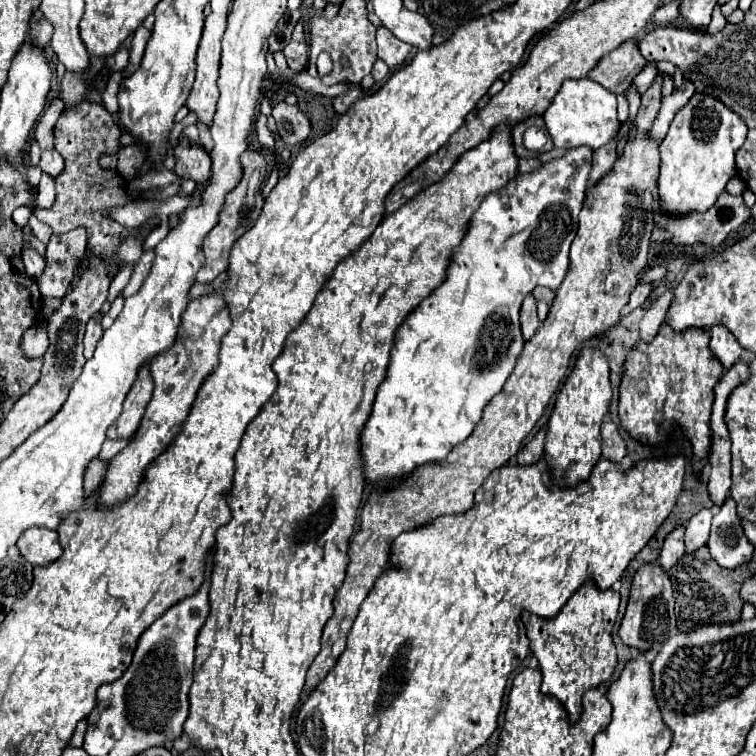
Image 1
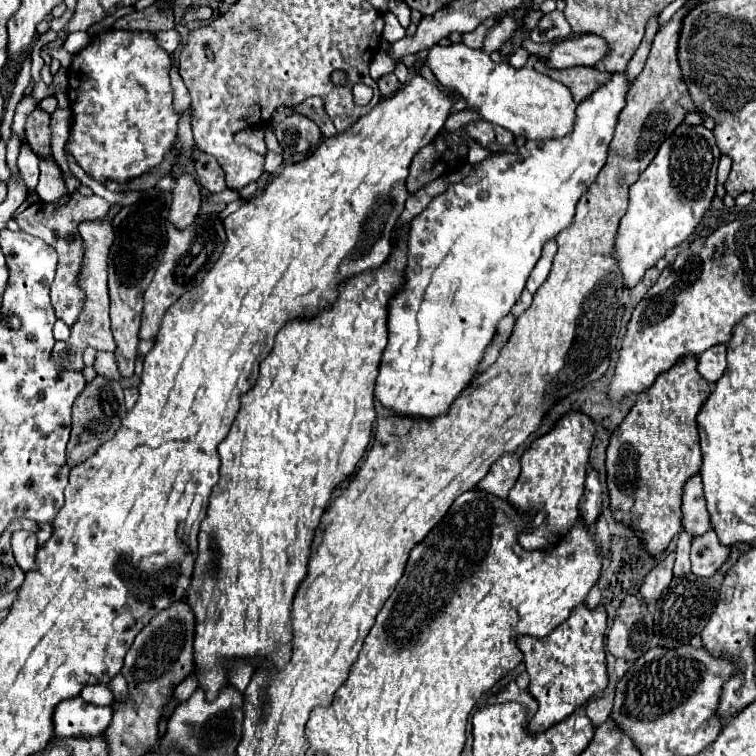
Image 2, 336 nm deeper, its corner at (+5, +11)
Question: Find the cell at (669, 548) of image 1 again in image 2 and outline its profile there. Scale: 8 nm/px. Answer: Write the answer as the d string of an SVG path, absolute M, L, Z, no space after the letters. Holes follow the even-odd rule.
M667 554L643 580L641 584L641 596L643 600L651 602L651 600L657 600L663 592L663 588L669 586L671 578L673 578L673 562L675 562L675 554Z

